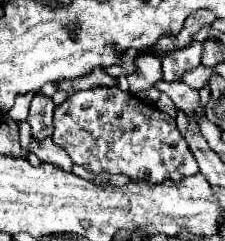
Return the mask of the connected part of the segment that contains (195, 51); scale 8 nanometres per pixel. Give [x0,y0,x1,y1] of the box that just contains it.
[161,42,203,82]

